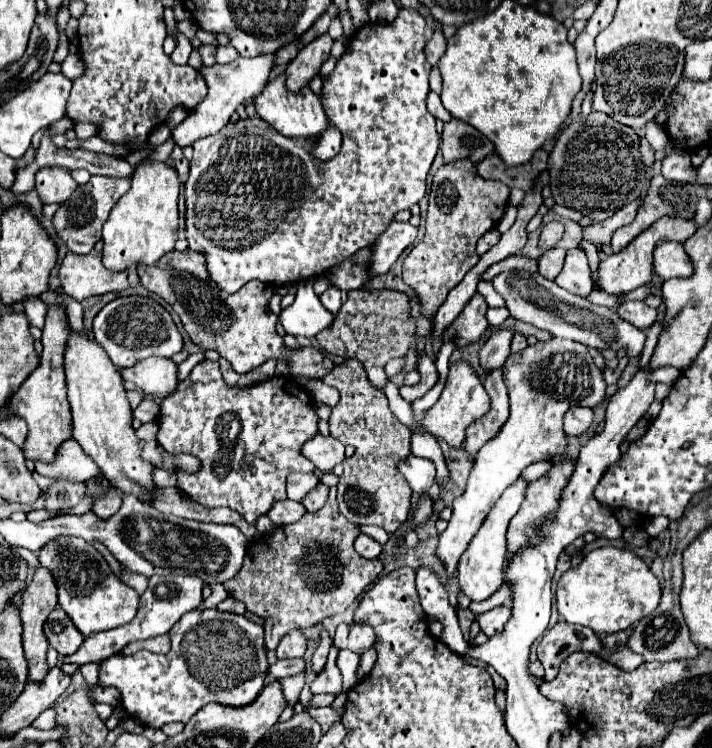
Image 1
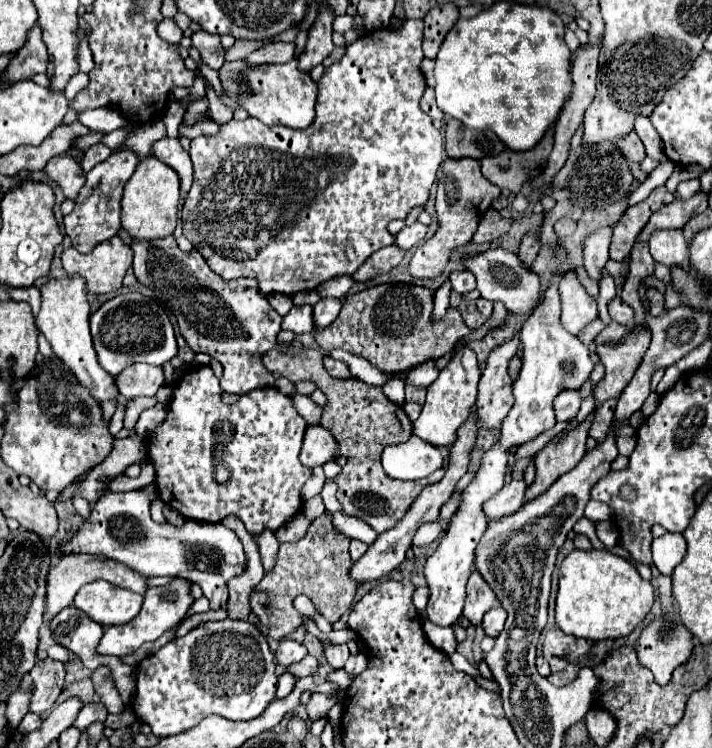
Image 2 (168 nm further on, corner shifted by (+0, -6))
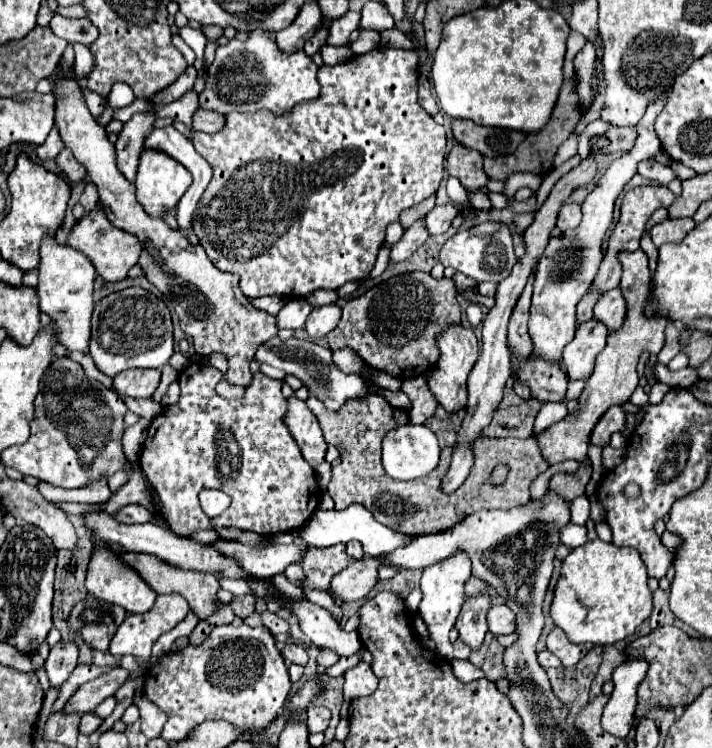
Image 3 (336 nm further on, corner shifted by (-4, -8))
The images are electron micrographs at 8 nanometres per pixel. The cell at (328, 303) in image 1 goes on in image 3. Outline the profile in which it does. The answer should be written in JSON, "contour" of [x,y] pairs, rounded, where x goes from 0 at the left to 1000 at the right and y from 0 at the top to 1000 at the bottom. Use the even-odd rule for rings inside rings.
{"contour":[[[472,405],[441,410],[427,440],[438,453],[449,453],[449,451],[458,451],[475,434],[478,424],[480,424],[480,413]]]}

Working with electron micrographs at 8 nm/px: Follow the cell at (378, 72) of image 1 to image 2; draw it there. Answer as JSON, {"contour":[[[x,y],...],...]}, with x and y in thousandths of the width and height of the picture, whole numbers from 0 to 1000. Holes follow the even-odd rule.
{"contour":[[[570,25],[562,39],[531,39],[517,41],[508,49],[503,49],[494,60],[486,63],[486,71],[478,82],[458,90],[449,111],[447,111],[447,135],[444,135],[444,159],[441,167],[435,167],[427,175],[404,172],[404,170],[376,170],[357,156],[348,156],[346,162],[323,162],[309,170],[303,180],[284,180],[270,186],[270,221],[272,221],[272,245],[267,250],[267,258],[261,263],[258,279],[256,279],[256,301],[258,301],[258,317],[267,320],[275,336],[289,346],[295,360],[306,365],[315,376],[337,373],[337,370],[354,370],[362,376],[365,389],[371,394],[379,392],[399,392],[410,394],[430,386],[444,386],[449,378],[478,370],[478,368],[494,368],[525,336],[545,330],[553,325],[553,314],[542,306],[542,301],[551,293],[570,293],[573,285],[581,277],[598,274],[604,250],[612,237],[612,226],[626,213],[624,199],[624,180],[610,170],[607,156],[601,156],[590,146],[590,132],[598,119],[598,106],[590,95],[590,84],[596,79],[593,74],[593,28],[590,25]]]}

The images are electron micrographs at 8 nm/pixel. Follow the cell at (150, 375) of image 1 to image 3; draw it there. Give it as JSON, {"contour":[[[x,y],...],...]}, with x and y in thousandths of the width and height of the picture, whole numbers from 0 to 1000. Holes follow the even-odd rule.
{"contour":[[[180,493],[171,496],[157,507],[157,517],[169,531],[213,531],[222,512],[225,512],[225,496],[222,493]]]}

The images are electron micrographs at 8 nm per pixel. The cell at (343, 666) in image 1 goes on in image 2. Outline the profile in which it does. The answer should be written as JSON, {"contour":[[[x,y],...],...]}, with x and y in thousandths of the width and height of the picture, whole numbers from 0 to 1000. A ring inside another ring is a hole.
{"contour":[[[463,862],[463,865],[455,865],[455,873],[458,873],[458,881],[461,886],[469,892],[469,894],[483,894],[489,878],[492,878],[492,870],[486,862]]]}

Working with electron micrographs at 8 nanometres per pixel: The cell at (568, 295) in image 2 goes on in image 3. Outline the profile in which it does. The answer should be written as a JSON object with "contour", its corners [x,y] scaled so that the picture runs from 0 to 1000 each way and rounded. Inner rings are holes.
{"contour":[[[829,426],[809,440],[806,453],[798,459],[798,464],[792,464],[789,472],[789,485],[801,509],[823,507],[831,501],[834,480],[848,467],[851,451],[854,440],[846,432],[837,432],[837,426]]]}

